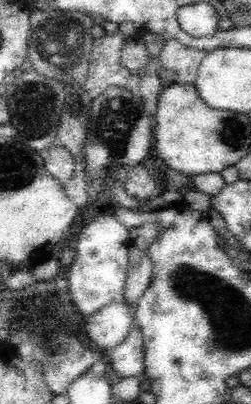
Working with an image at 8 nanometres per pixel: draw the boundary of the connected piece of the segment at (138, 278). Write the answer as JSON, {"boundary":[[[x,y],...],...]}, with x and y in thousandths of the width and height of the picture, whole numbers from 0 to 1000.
{"boundary":[[[534,601],[510,611],[510,668],[502,681],[494,735],[498,750],[538,760],[594,710],[610,686],[610,653],[586,621],[550,616]]]}

